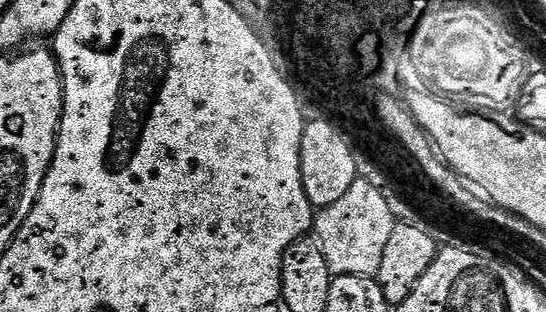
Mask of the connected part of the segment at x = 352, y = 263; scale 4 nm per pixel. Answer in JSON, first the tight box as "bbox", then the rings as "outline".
{"bbox":[312,177,395,278],"outline":[[[358,177],[336,204],[323,206],[317,211],[312,230],[324,252],[324,260],[328,260],[331,275],[374,278],[395,223],[388,200],[384,200],[381,192],[368,184],[368,180]]]}

